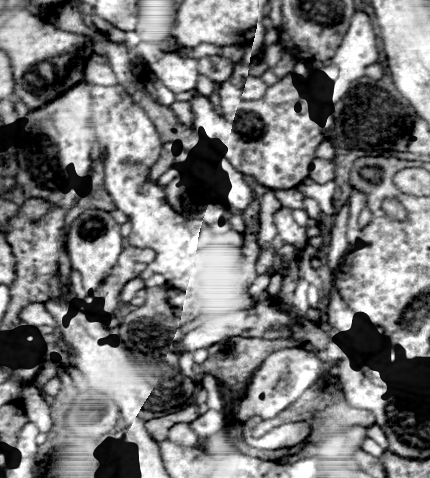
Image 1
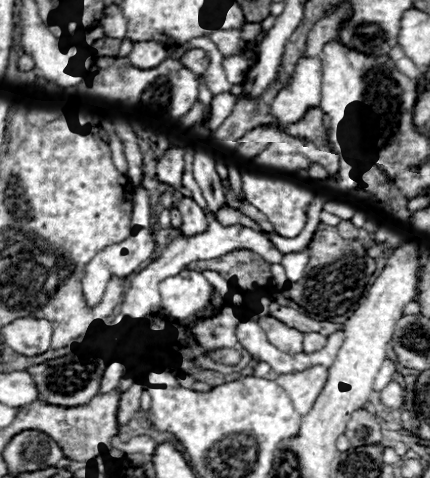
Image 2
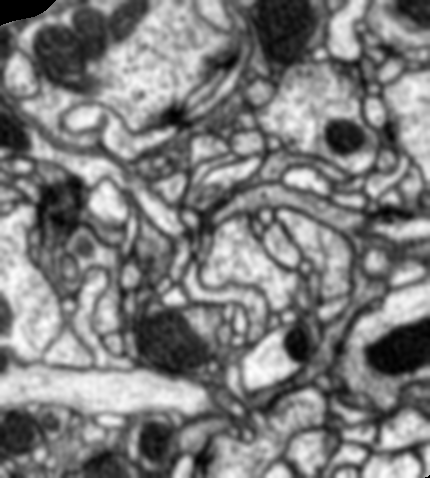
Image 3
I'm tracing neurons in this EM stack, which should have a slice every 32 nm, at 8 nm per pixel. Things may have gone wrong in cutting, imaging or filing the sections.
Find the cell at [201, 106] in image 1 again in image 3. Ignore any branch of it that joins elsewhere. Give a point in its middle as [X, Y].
[306, 179]

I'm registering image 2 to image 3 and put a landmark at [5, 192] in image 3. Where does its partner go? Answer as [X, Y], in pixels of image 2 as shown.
[131, 395]

